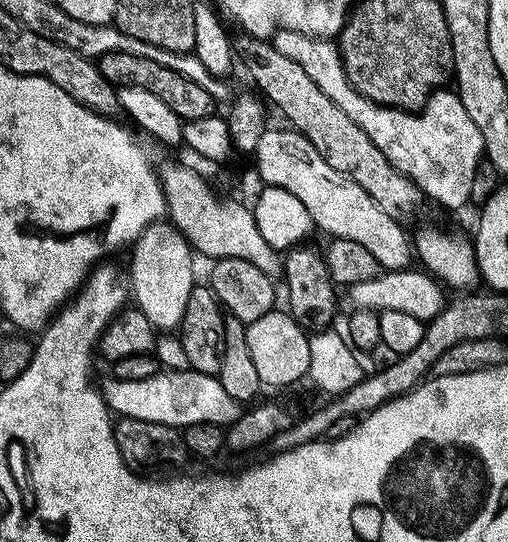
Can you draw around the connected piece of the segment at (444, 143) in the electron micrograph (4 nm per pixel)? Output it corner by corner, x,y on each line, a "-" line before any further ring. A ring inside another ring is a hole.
279,31
276,36
273,39
276,49
285,53
289,61
297,61
297,65
317,81
317,89
321,89
321,93
325,93
325,97
329,97
329,101
333,101
333,105
337,105
353,125
362,129
365,137
385,153
387,160
402,175
412,179
430,202
432,199
451,211
459,211
470,204
473,177
485,152
481,133
454,90
436,91
418,113
380,107
351,84
340,48
334,42
310,39
292,31

